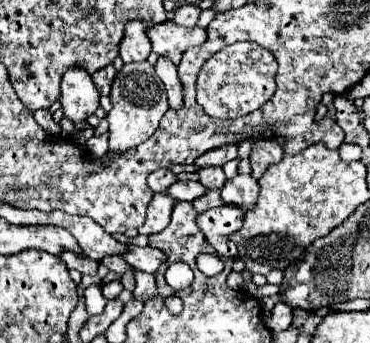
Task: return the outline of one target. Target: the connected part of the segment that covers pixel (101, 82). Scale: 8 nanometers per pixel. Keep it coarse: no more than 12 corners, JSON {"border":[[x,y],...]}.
{"border":[[113,64],[93,72],[99,94],[109,94],[115,72]]}

